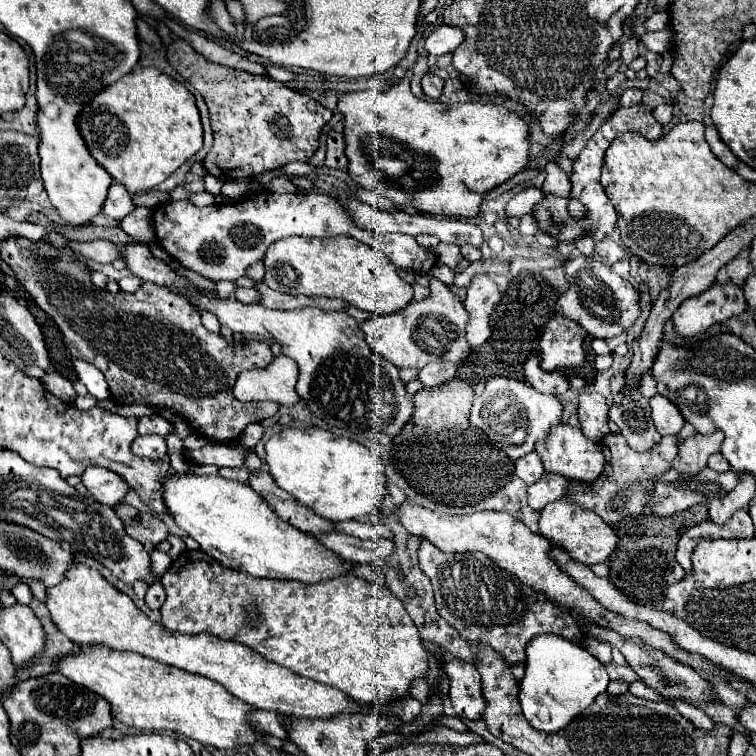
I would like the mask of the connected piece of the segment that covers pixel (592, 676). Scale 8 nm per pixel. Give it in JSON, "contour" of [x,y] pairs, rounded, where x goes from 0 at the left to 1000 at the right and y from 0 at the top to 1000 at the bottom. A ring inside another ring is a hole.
{"contour":[[[709,840],[696,853],[696,890],[688,901],[685,925],[693,948],[720,970],[738,970],[754,959],[804,909],[799,880],[770,853],[738,840]]]}

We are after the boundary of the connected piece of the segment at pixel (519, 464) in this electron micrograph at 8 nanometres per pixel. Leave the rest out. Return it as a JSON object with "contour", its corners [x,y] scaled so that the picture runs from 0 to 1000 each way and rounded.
{"contour":[[[698,599],[698,602],[688,604],[680,615],[683,615],[683,628],[698,642],[709,639],[720,626],[720,615],[709,599]]]}

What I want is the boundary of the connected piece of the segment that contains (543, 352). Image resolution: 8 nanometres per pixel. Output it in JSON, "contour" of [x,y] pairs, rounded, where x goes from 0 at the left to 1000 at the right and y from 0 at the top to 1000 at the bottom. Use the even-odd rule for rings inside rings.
{"contour":[[[746,417],[728,419],[714,448],[714,485],[722,491],[767,485],[775,478],[775,446],[775,438]]]}

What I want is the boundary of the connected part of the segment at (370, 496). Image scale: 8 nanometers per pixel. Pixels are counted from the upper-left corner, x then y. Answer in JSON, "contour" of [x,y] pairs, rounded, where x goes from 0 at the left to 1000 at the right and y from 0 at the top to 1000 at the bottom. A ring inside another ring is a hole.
{"contour":[[[421,565],[373,567],[352,586],[352,612],[365,642],[394,665],[413,671],[421,681],[439,689],[476,687],[505,668],[513,647],[504,601],[499,595],[497,603],[474,583],[444,578]]]}

